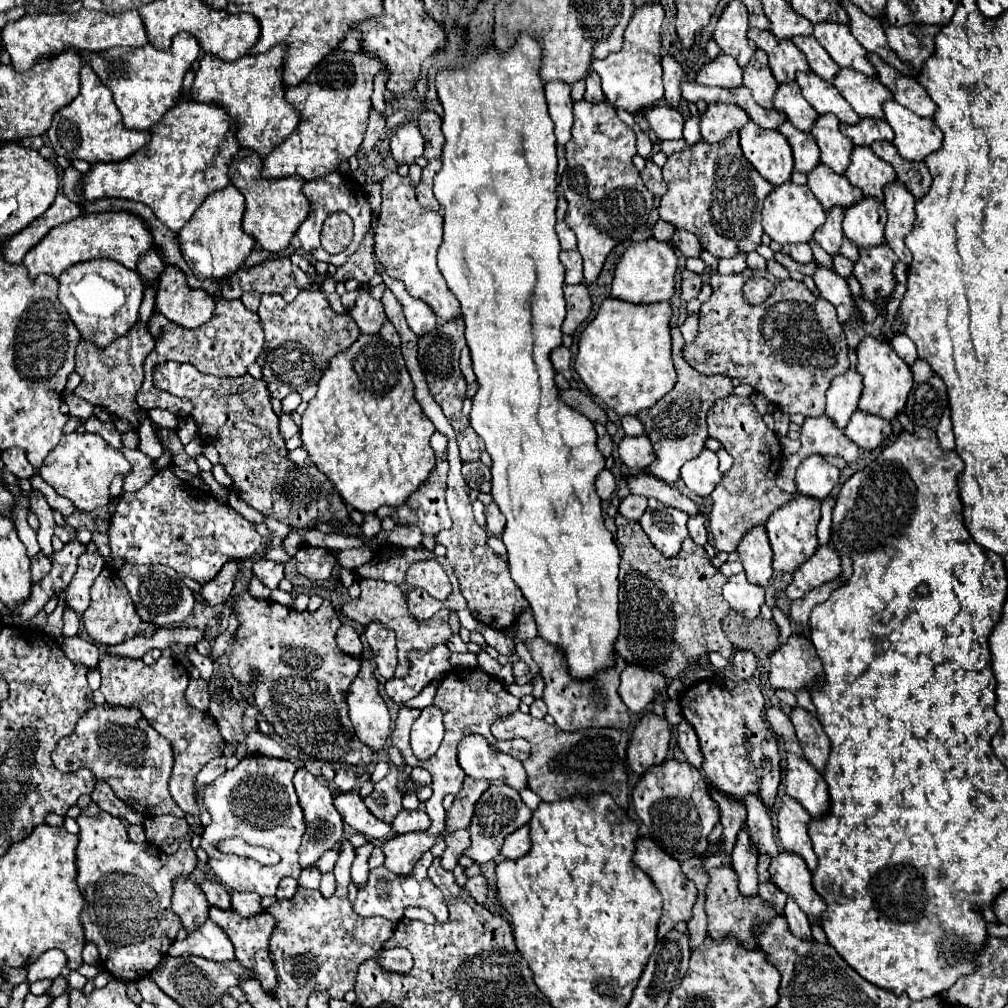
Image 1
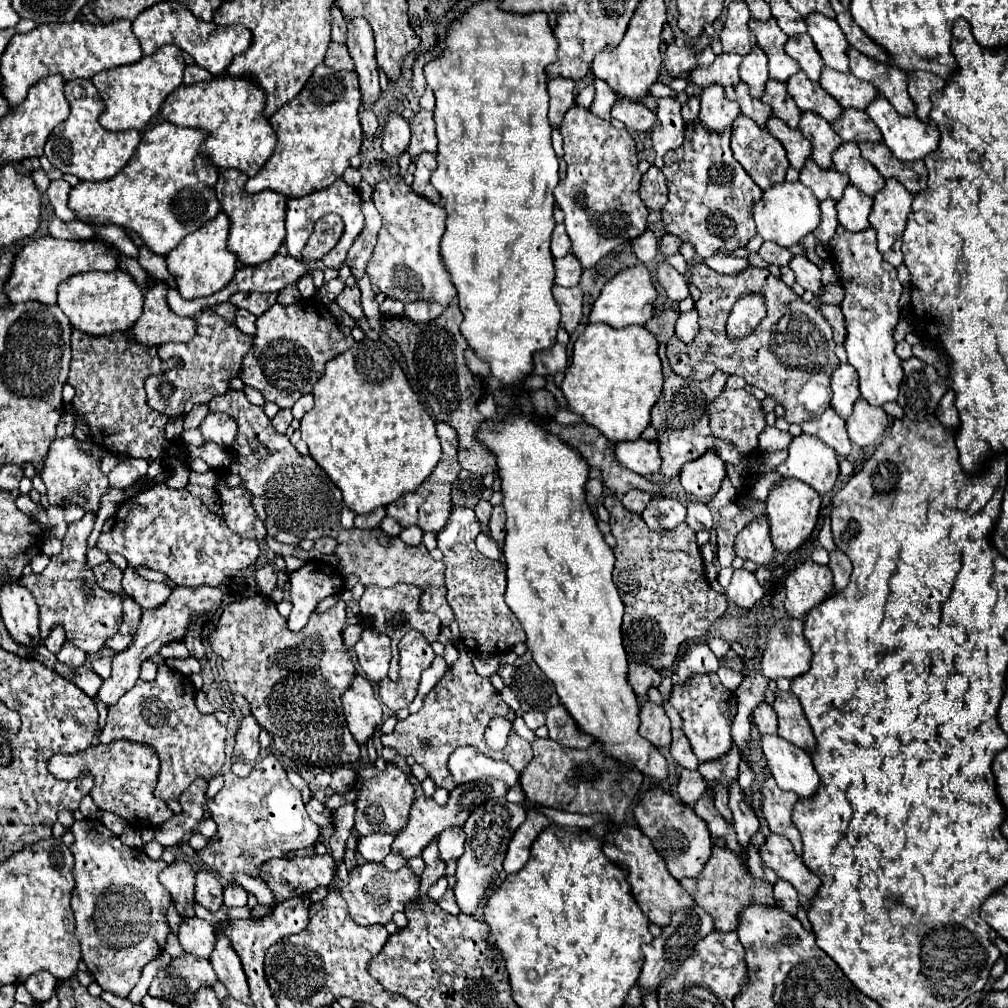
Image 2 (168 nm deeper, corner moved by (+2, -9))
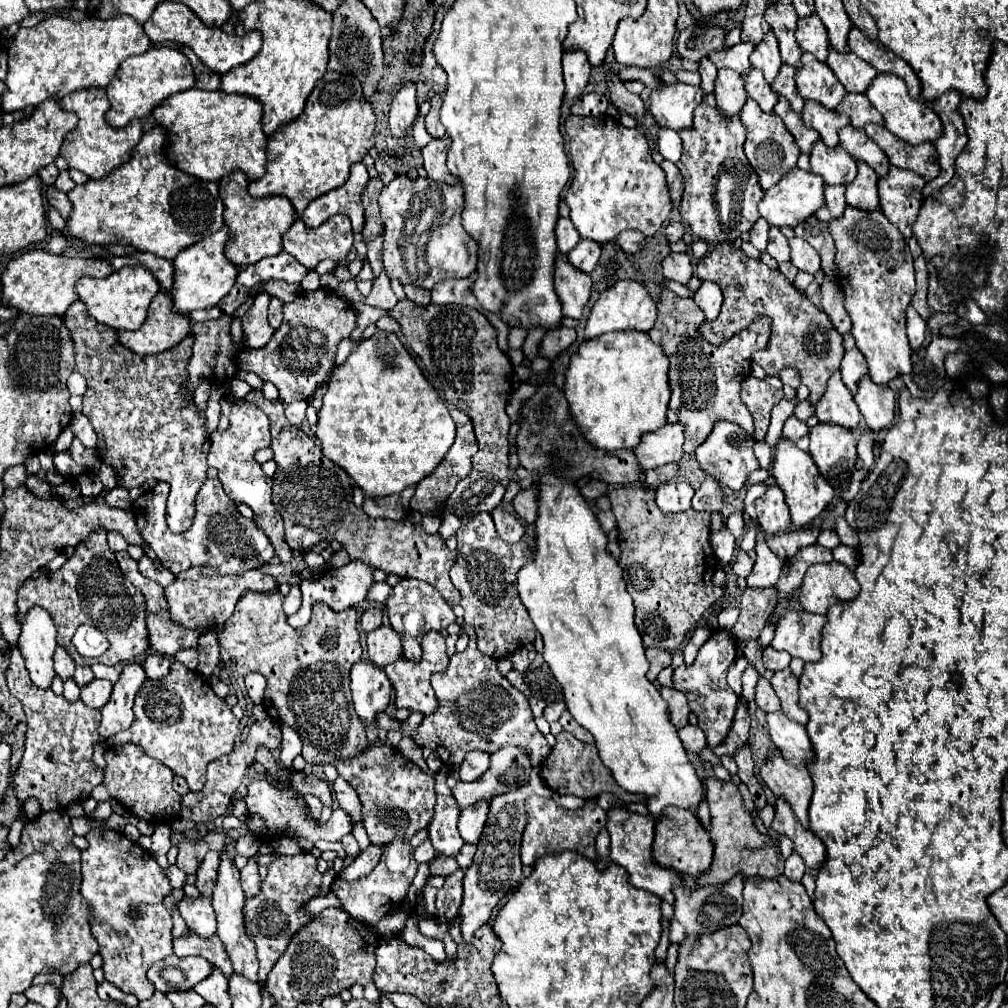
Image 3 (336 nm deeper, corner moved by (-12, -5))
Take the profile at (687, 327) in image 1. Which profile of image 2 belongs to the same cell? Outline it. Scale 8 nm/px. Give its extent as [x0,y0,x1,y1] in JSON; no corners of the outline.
[675,310,699,342]

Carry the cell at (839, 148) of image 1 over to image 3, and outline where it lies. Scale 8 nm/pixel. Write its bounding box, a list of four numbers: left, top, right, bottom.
[801,100,849,148]

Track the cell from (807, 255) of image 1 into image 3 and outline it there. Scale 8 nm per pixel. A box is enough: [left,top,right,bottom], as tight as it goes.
[767,228,789,262]

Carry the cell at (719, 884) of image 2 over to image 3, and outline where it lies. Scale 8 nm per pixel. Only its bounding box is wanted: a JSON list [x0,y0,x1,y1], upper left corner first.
[699,776,783,886]

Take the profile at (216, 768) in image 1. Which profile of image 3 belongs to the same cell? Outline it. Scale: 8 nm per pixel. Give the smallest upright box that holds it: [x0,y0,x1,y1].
[81,828,173,1000]

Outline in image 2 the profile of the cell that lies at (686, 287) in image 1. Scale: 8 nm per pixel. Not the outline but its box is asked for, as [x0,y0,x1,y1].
[657,262,691,302]

